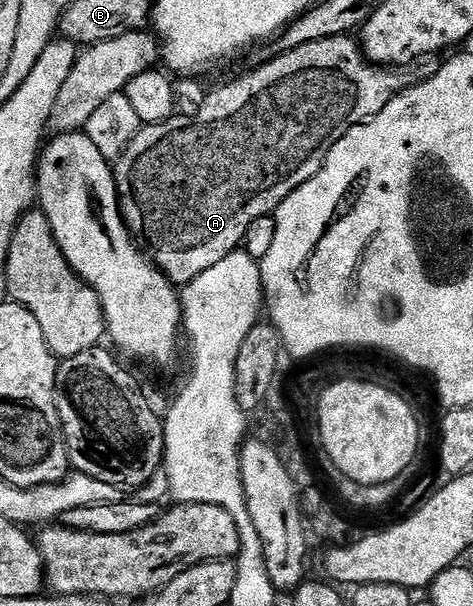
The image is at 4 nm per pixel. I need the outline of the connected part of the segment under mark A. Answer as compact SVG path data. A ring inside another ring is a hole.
M352 36L332 37L331 39L315 39L315 43L303 43L303 47L295 47L286 53L273 55L266 65L258 67L254 73L245 73L238 81L229 81L222 89L217 89L214 93L209 93L201 101L201 106L194 111L190 117L180 117L174 115L167 121L160 121L154 125L142 124L141 129L131 139L129 145L122 151L122 155L115 162L113 178L117 180L117 197L121 200L121 215L125 219L125 224L129 226L129 232L147 250L148 256L154 265L173 282L174 286L184 287L190 281L194 281L203 271L208 271L215 267L227 255L238 252L241 240L249 233L249 228L256 221L261 221L265 216L276 214L277 208L303 183L307 183L323 167L331 147L347 135L354 125L364 125L387 103L391 103L393 97L398 97L403 91L412 89L421 81L431 79L443 64L440 56L420 57L409 65L391 65L386 68L383 65L375 65L365 56L364 49Z

